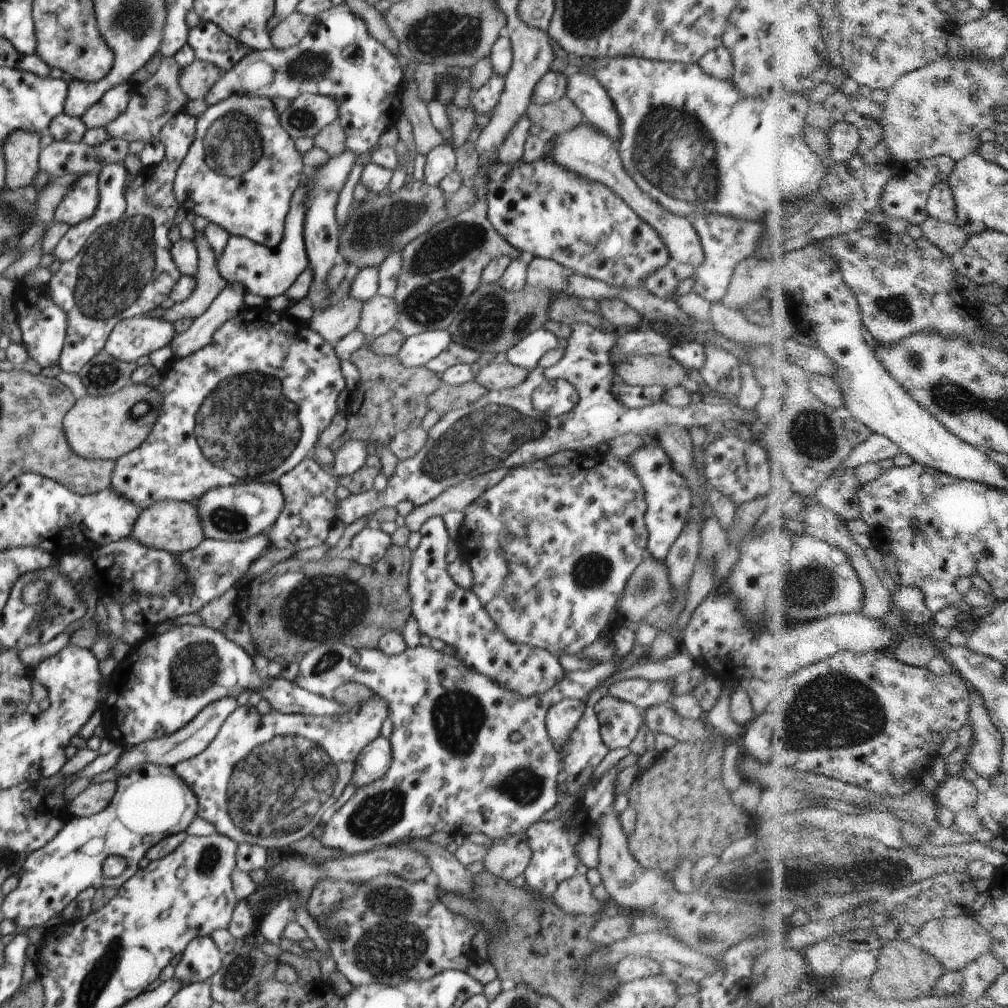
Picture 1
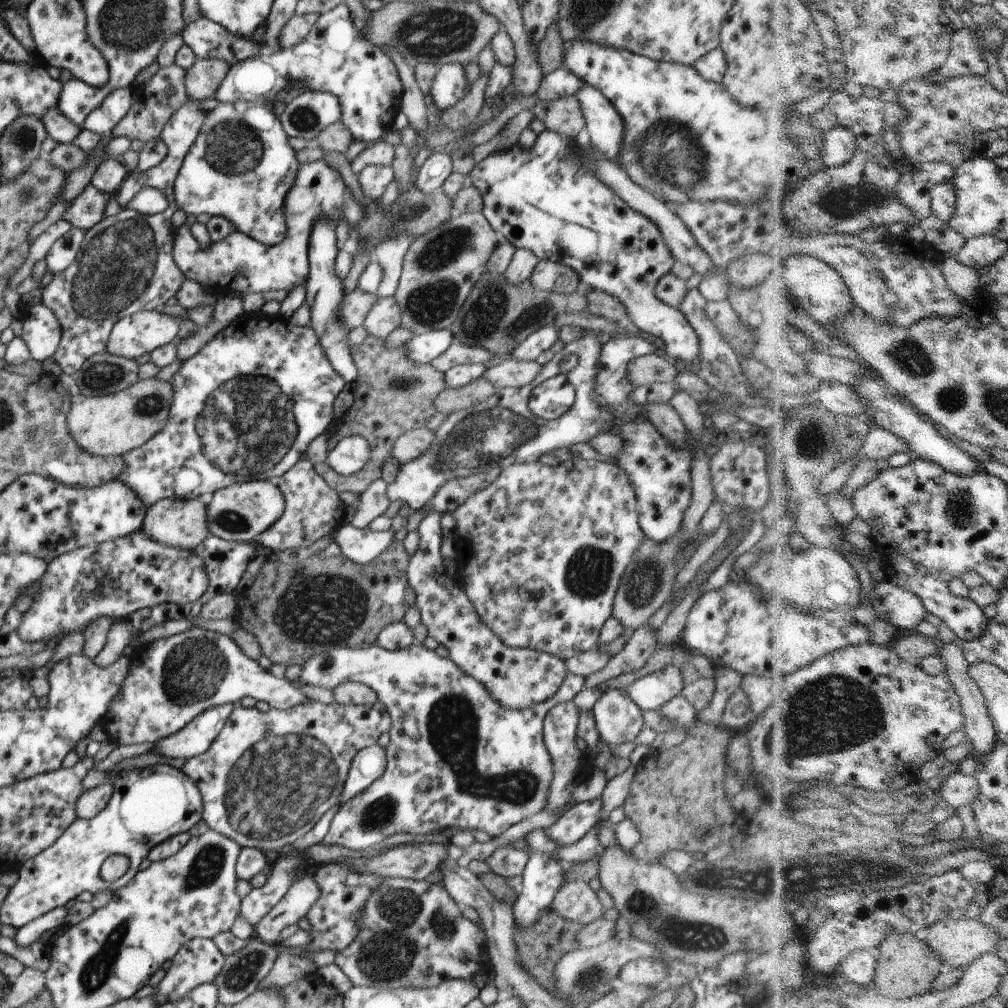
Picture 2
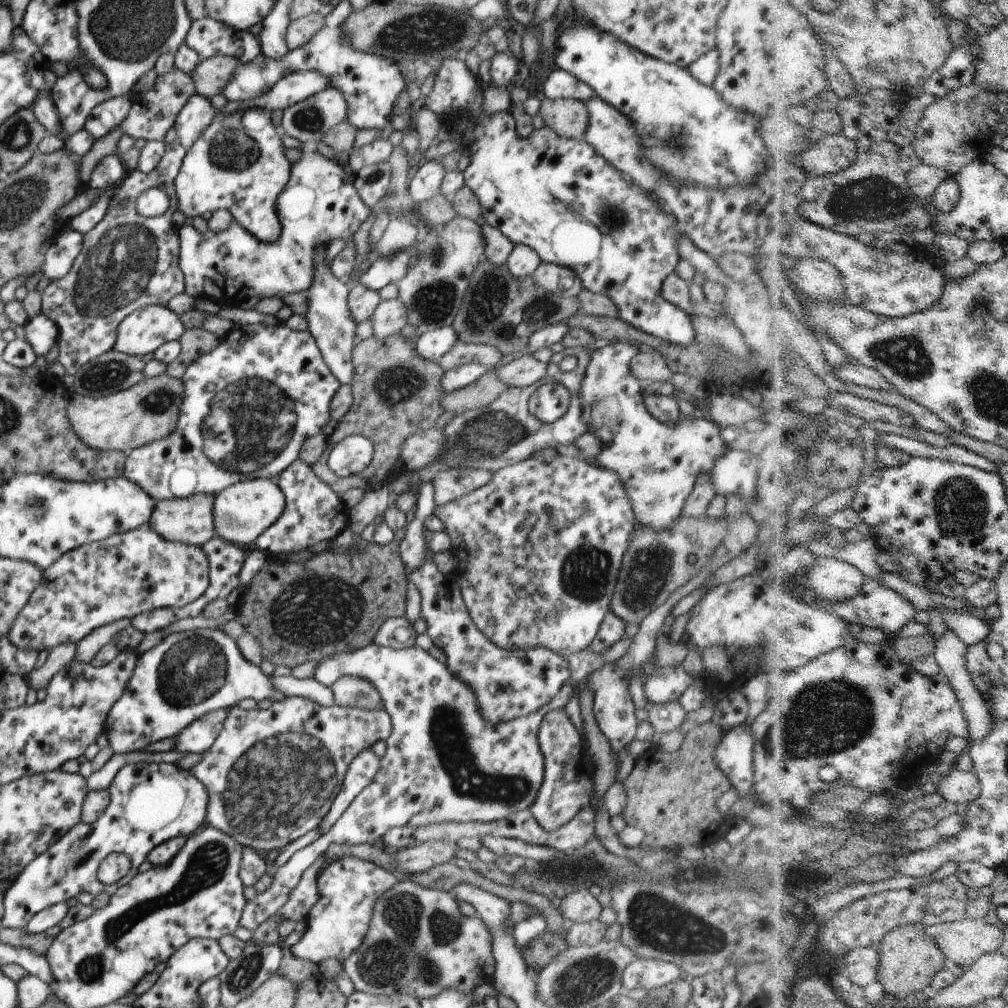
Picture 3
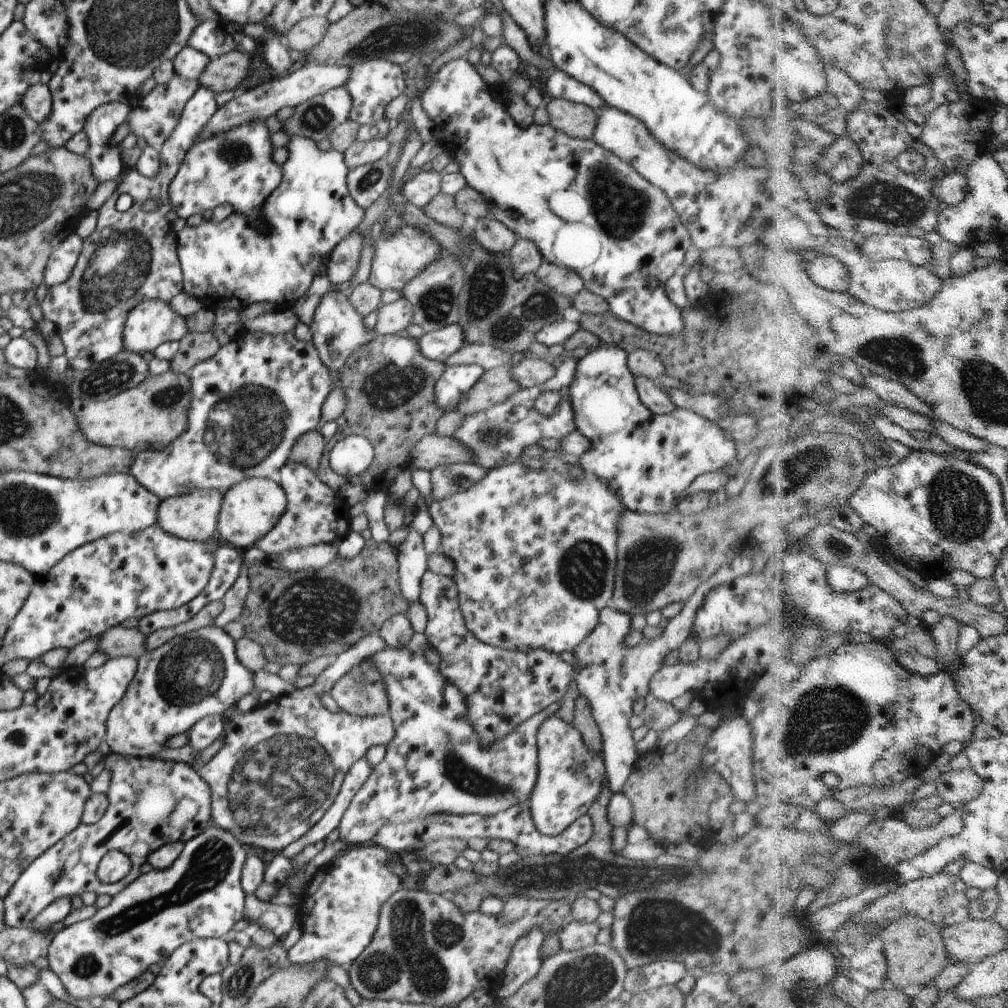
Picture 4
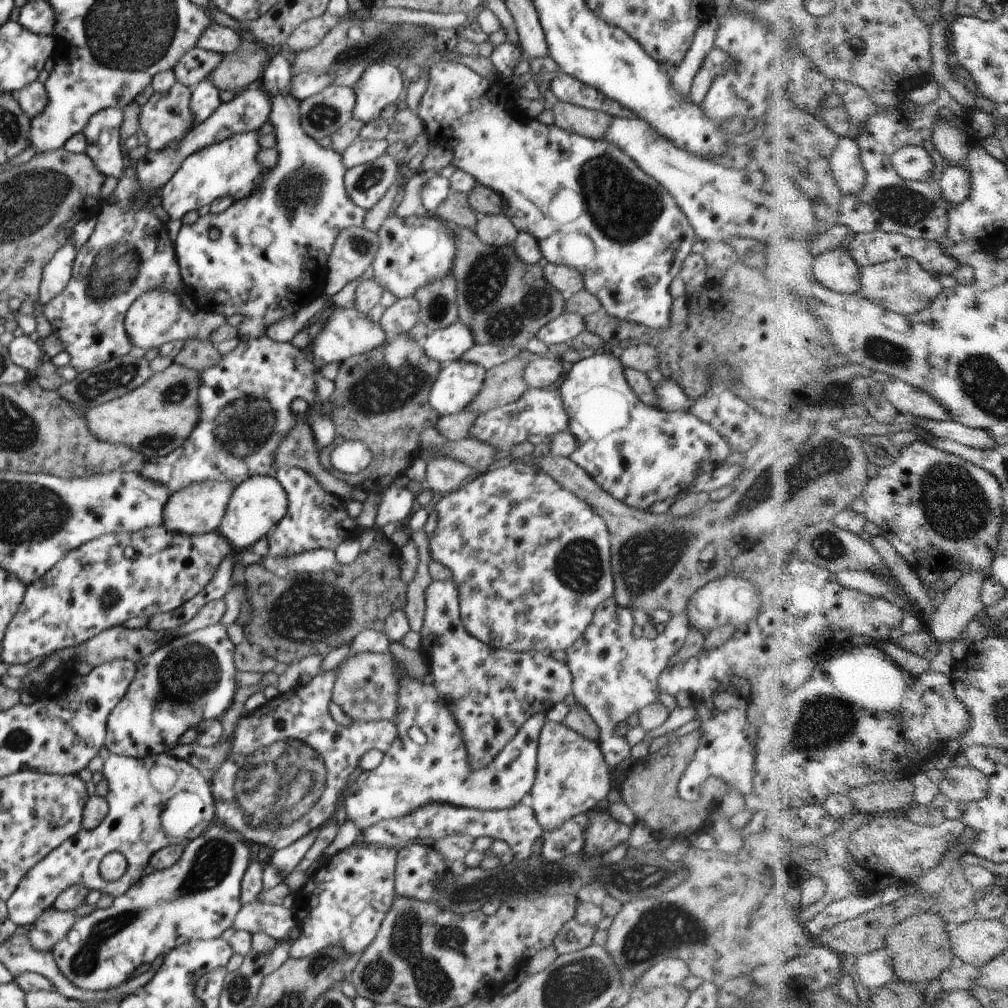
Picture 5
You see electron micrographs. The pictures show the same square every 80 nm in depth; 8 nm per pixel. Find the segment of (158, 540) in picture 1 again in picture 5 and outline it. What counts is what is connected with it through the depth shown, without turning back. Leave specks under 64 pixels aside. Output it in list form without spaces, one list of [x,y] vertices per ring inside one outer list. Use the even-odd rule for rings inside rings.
[[[196,482],[184,490],[178,490],[171,494],[168,503],[164,506],[163,525],[168,531],[188,534],[188,536],[200,536],[217,531],[234,488],[232,482]]]

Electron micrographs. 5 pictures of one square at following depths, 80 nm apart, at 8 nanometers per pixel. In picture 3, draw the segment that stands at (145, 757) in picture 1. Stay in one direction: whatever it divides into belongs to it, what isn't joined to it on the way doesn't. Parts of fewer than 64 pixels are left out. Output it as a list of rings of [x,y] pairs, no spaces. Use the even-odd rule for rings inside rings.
[[[219,709],[204,714],[176,736],[173,749],[182,752],[183,755],[207,752],[224,729],[228,713],[228,709]]]

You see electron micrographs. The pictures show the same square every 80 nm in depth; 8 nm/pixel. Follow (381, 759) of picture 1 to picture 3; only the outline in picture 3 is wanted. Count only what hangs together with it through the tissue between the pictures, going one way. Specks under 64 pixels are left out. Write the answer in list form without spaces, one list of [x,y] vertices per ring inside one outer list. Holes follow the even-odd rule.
[[[367,749],[360,752],[348,768],[340,793],[332,802],[330,811],[322,818],[323,834],[326,834],[334,822],[344,814],[344,810],[360,795],[360,792],[374,780],[380,770],[380,756],[374,750]]]

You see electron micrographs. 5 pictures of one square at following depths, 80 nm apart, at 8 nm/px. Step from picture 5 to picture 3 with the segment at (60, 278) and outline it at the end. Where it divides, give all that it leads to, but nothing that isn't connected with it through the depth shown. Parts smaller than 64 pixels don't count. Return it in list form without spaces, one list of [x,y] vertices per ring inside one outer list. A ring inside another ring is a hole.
[[[77,231],[60,232],[54,242],[46,248],[43,276],[51,282],[64,278],[71,272],[74,260],[80,254],[83,244],[83,235]]]

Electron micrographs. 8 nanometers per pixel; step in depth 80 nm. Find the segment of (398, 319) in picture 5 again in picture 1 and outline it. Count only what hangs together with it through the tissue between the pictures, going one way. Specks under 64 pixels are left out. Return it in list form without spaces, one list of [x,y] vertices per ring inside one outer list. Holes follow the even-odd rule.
[[[374,294],[372,298],[364,301],[358,330],[365,337],[378,337],[386,334],[388,330],[397,327],[398,310],[393,297]]]

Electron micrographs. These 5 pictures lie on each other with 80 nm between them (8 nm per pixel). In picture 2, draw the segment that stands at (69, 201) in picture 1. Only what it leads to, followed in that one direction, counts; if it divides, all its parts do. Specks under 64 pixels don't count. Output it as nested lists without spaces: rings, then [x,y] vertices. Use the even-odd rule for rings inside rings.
[[[90,183],[78,198],[69,203],[68,211],[63,218],[70,222],[72,227],[86,232],[105,217],[110,199],[110,193],[98,190]]]

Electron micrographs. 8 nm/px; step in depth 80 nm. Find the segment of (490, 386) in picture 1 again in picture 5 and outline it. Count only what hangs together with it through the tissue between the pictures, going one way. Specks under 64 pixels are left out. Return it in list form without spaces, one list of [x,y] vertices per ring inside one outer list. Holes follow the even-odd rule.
[[[546,355],[530,362],[524,368],[522,378],[526,380],[529,388],[545,389],[551,384],[554,386],[563,373],[563,363],[557,358]]]

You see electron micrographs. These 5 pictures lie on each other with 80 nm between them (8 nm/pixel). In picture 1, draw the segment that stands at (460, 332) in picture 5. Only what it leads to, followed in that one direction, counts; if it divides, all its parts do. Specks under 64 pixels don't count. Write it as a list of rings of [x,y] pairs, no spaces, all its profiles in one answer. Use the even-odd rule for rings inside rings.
[[[432,330],[406,338],[397,357],[406,368],[424,368],[452,341],[447,330]]]

